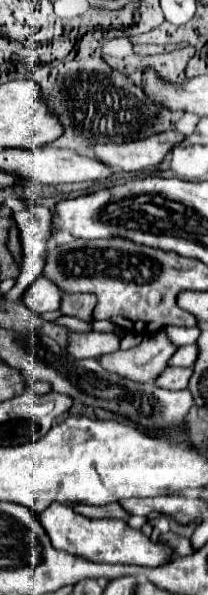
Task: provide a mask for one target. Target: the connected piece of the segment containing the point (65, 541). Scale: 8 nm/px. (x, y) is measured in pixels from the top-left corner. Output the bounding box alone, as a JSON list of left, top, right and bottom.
[39,502,173,566]

